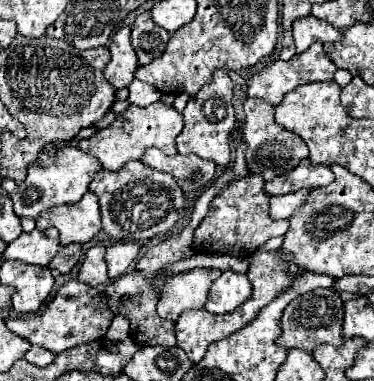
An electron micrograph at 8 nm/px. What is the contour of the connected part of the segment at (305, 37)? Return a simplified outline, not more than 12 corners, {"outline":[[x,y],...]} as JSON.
{"outline":[[315,16],[293,22],[293,40],[301,54],[309,44],[339,42],[343,36]]}

